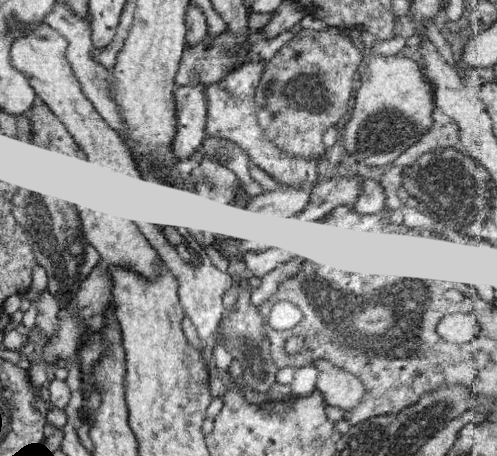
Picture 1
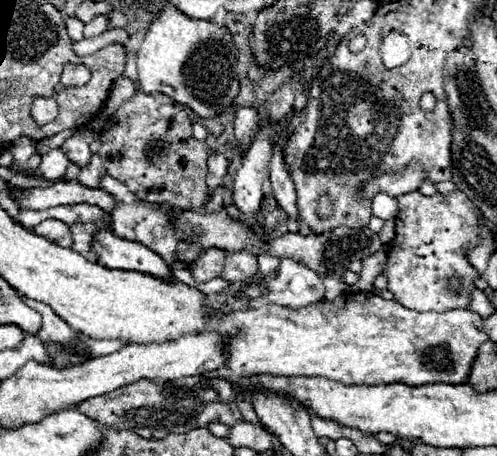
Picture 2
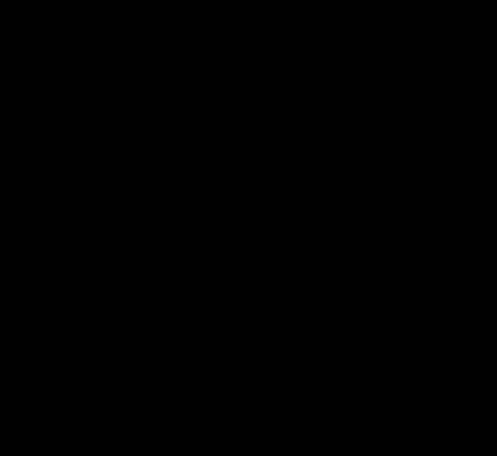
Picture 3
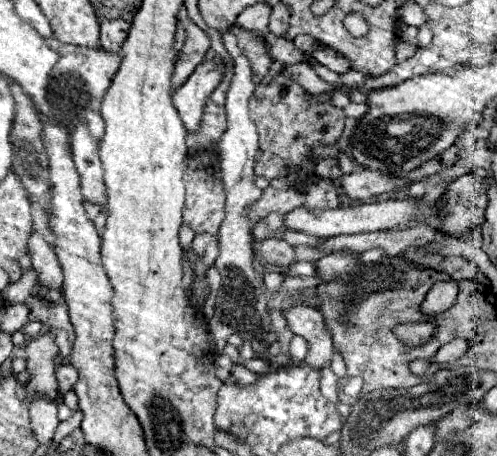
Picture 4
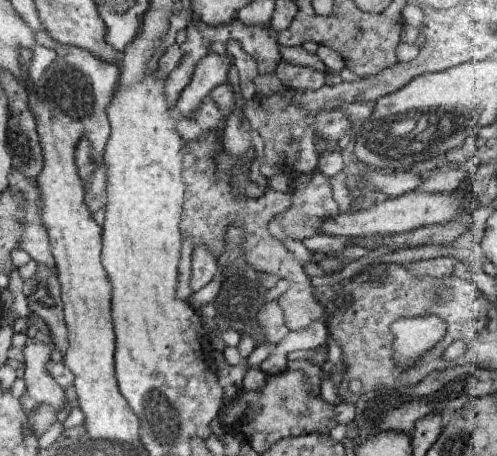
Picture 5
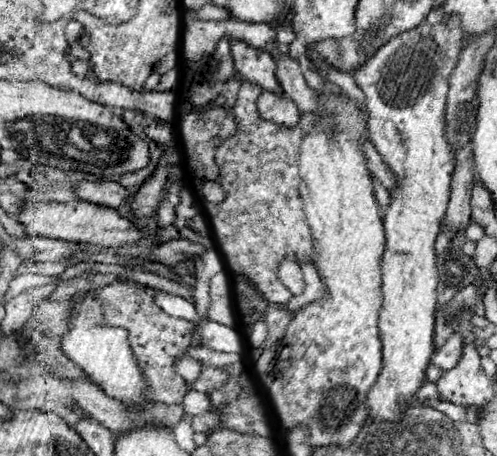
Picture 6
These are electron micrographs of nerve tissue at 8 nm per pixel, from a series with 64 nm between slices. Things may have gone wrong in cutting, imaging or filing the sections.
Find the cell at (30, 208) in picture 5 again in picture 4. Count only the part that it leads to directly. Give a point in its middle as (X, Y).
(49, 271)

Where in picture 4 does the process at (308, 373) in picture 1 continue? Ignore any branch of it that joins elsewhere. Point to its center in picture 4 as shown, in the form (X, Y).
(299, 348)

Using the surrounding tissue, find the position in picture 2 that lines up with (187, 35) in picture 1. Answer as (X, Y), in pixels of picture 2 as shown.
(53, 239)

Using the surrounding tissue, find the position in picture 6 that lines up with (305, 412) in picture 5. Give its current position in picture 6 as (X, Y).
(232, 413)

